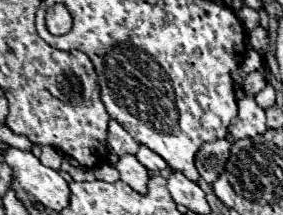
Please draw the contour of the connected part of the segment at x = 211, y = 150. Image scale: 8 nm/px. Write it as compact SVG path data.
M226 138L222 140L214 140L214 142L206 142L202 144L202 148L196 154L196 168L200 172L200 176L212 184L226 166L226 160L230 156L230 142Z

